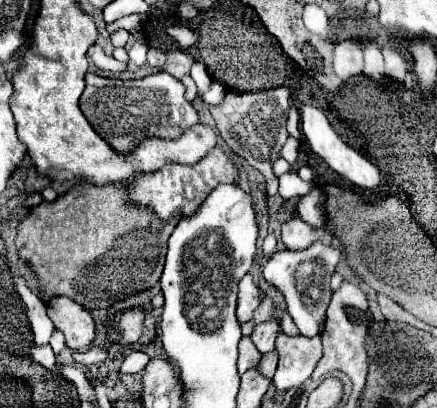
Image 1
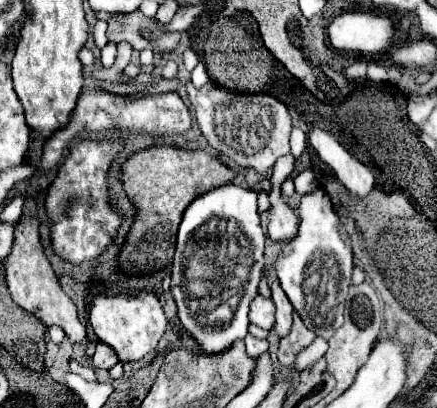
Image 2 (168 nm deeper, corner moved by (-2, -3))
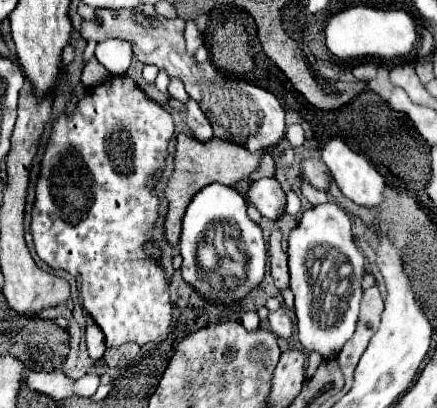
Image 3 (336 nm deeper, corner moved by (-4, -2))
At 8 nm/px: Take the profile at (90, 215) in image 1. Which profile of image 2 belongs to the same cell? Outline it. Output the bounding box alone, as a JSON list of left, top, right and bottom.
[119,146,237,274]

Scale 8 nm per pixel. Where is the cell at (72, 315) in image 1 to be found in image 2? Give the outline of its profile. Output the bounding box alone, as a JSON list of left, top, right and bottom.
[5,216,85,344]

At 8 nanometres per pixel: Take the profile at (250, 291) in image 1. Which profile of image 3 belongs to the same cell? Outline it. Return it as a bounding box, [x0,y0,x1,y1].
[267,307,293,339]

